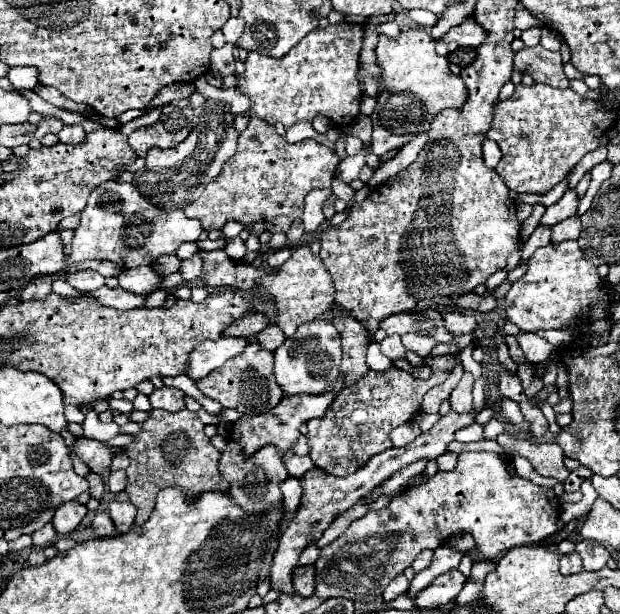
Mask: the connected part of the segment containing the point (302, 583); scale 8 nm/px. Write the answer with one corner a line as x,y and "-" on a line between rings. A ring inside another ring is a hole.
297,567
293,571
293,587
295,587
295,593
303,595
303,597
309,597
313,593
313,575
315,575
315,569
311,567

